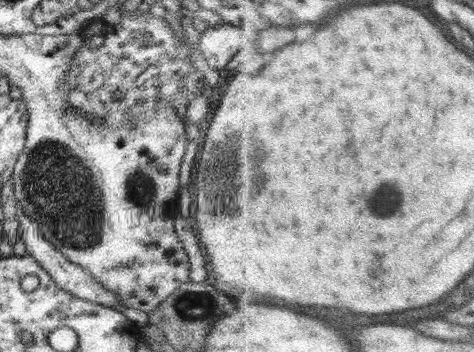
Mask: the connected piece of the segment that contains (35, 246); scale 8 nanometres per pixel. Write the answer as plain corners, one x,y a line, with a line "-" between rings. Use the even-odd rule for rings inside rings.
19,208
17,212
18,220
21,224
22,236
21,240
26,245
26,252
30,255
46,272
50,278
58,284
60,288
70,292
74,297
92,302
94,304
106,306
108,308
118,307
120,305
120,298
114,296
114,292
109,292
104,288
104,285
99,284
96,280
83,270
82,267
69,262
68,259
48,240
46,240
38,228
38,223
32,220
29,216
23,213
23,210

